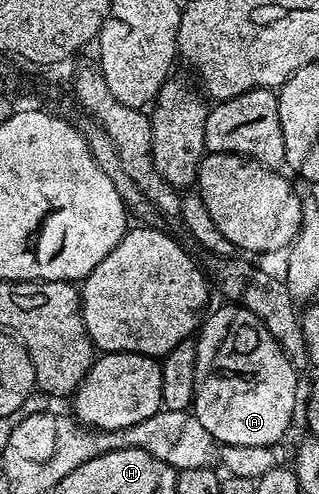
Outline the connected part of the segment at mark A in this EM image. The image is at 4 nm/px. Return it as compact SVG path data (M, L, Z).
M238 305L222 306L217 308L215 312L212 310L202 320L197 332L197 338L195 339L197 369L195 370L195 402L193 404L193 414L197 417L197 421L201 421L201 425L205 425L205 429L209 429L209 433L215 438L216 444L227 444L229 446L267 446L274 448L278 439L290 429L291 418L295 415L295 398L299 395L299 379L295 376L298 375L297 368L285 357L285 353L279 348L277 341L271 336L267 326L253 313L249 313L249 309Z

